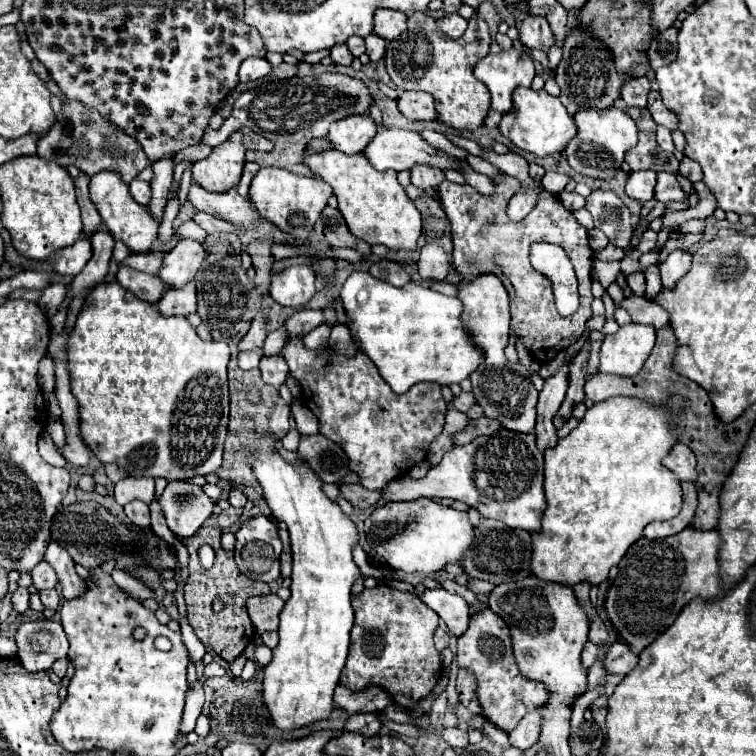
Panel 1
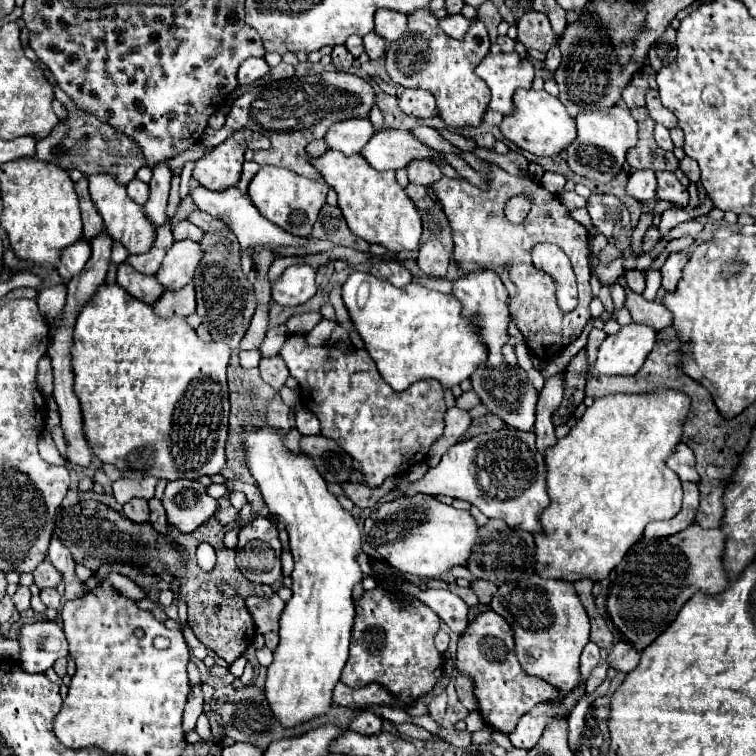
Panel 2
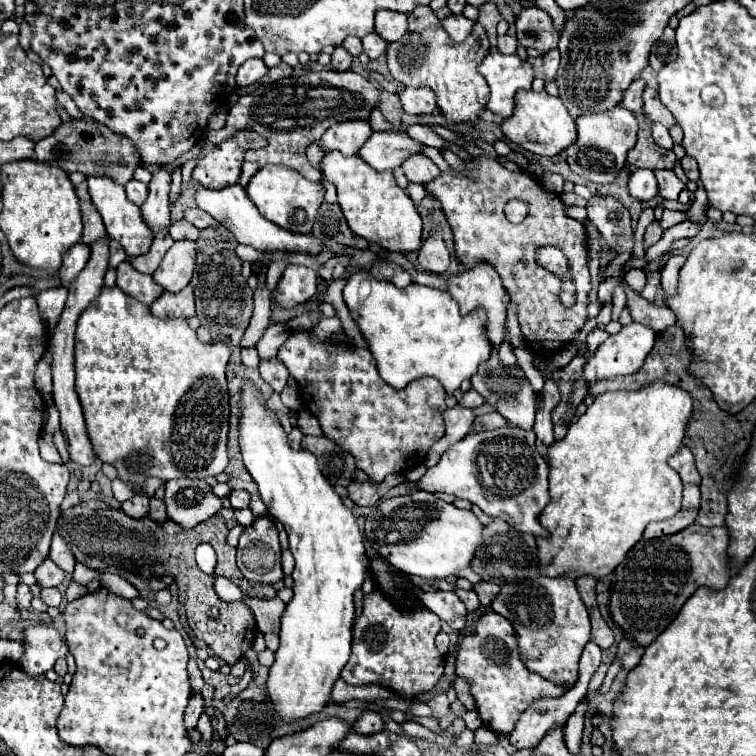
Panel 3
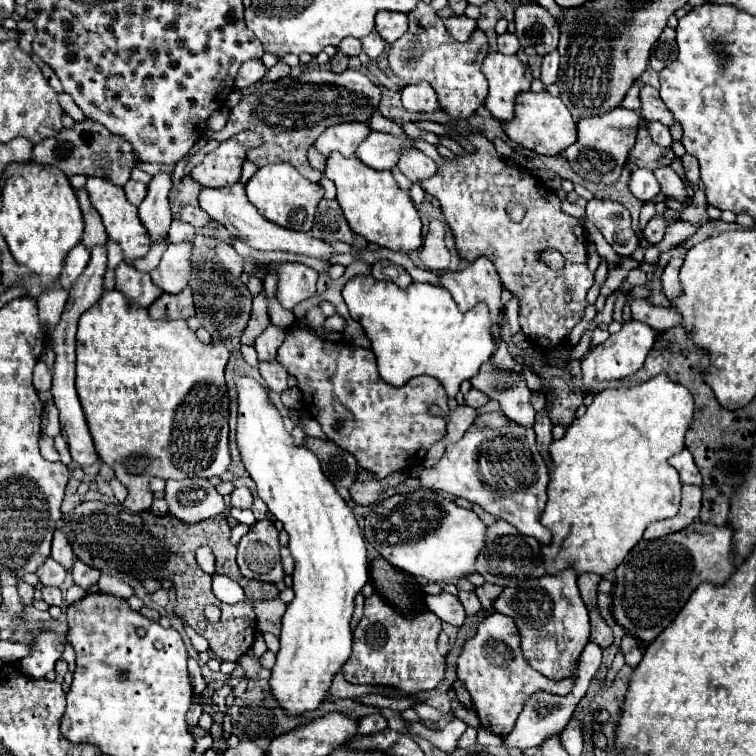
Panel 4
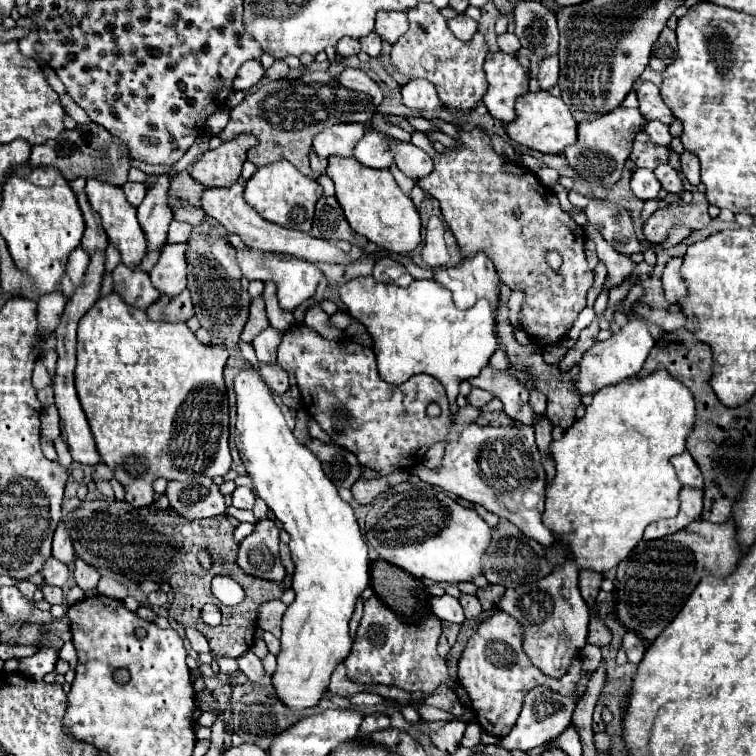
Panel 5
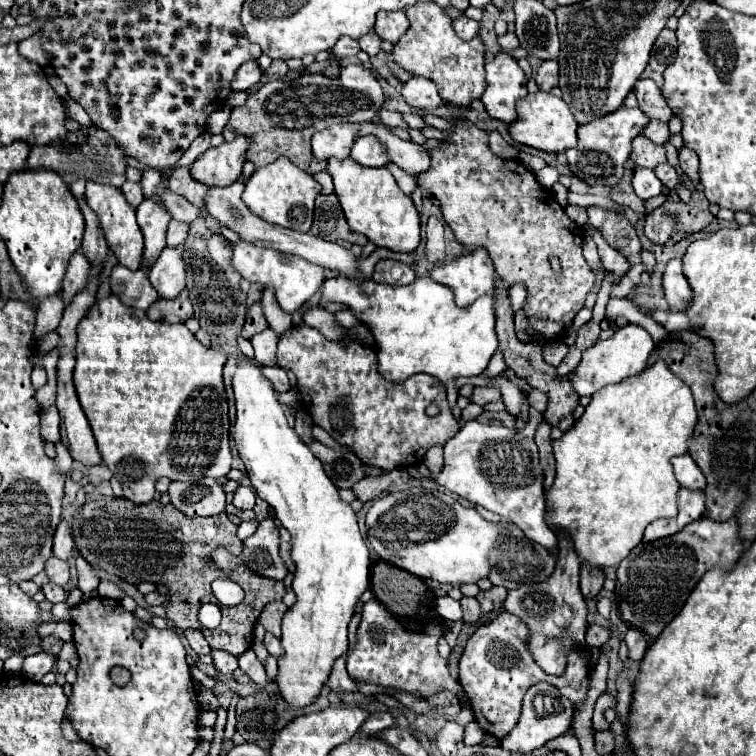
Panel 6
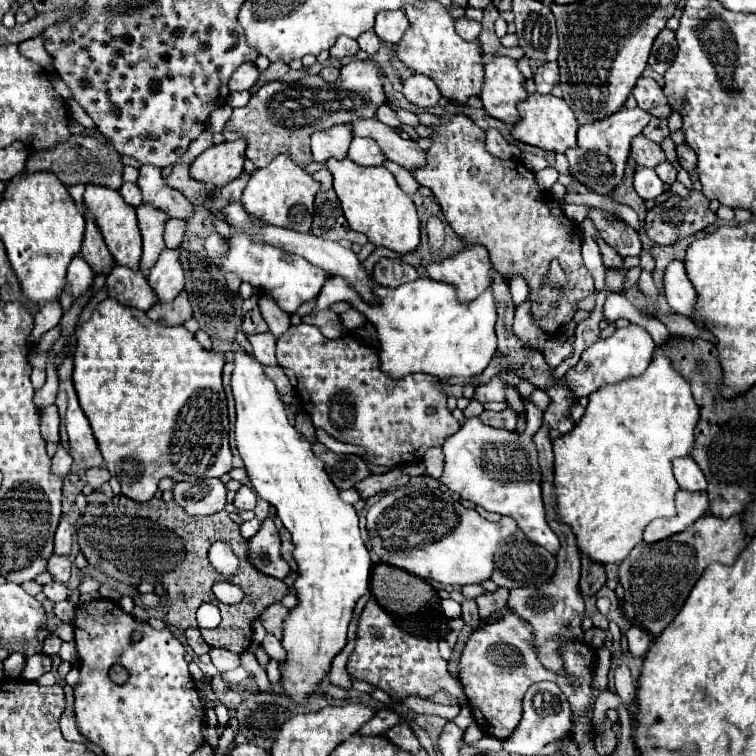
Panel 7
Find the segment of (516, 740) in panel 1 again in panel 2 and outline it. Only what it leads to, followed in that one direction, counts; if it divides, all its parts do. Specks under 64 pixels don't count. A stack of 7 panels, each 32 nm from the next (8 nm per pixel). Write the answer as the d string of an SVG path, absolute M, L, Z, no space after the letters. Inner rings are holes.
M542 702L540 706L534 706L528 714L524 714L516 726L516 730L510 734L510 742L516 748L524 748L530 750L538 740L540 734L544 732L544 726L548 724L548 708L552 714L552 704Z

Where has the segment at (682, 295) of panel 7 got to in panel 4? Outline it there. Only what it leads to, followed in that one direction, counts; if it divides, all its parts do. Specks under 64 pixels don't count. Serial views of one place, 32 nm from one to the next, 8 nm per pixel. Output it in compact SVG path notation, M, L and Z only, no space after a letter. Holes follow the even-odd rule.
M678 256L678 258L670 258L670 262L666 264L662 276L660 276L660 282L662 282L662 288L664 288L664 294L668 300L672 300L674 296L680 294L680 280L678 280L678 270L682 266L684 258Z

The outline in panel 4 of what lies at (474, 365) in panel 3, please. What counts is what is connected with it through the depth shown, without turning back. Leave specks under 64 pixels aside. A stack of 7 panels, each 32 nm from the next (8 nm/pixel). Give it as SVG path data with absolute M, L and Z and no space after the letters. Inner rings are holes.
M358 274L350 278L342 290L344 302L348 304L350 316L360 322L364 328L370 348L376 356L378 362L378 372L384 382L400 388L408 380L416 376L434 376L440 380L440 384L446 388L446 394L449 399L456 396L459 392L462 380L468 380L478 374L478 368L492 356L496 350L496 342L490 334L490 312L484 304L474 306L468 314L462 314L458 306L454 304L452 296L448 294L446 288L442 286L432 286L432 284L420 284L412 282L408 288L398 288L394 282L378 282L370 274Z

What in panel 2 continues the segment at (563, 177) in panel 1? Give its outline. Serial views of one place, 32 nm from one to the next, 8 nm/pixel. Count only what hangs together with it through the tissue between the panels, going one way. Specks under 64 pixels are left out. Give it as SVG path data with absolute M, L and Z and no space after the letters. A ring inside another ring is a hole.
M546 172L540 182L542 182L542 186L544 186L548 192L552 192L552 194L558 196L558 194L564 190L566 178L564 178L562 174L556 174L556 172Z

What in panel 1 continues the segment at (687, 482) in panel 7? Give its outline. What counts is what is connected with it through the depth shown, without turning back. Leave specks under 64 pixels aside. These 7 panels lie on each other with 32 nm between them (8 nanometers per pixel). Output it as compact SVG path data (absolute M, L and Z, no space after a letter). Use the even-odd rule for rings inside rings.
M676 442L668 456L662 460L662 464L672 470L680 480L696 480L696 458L688 446Z

